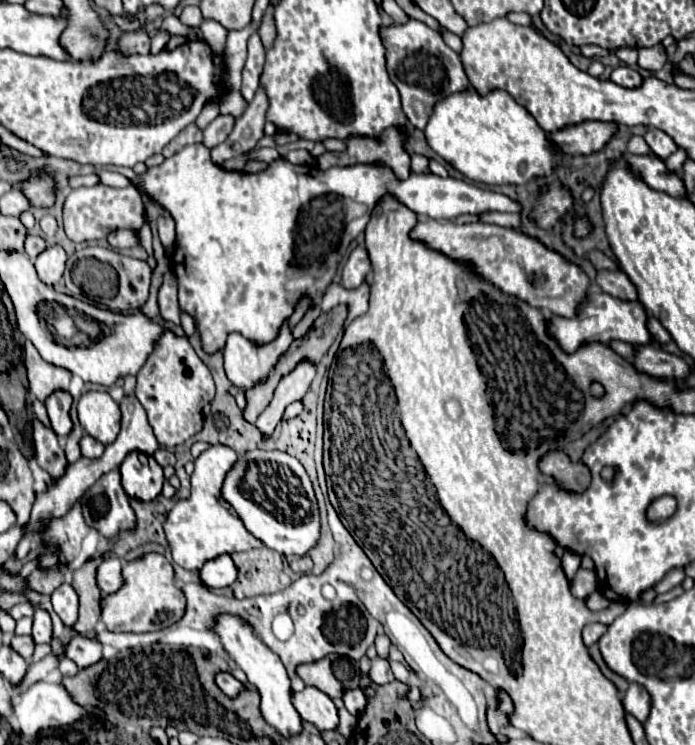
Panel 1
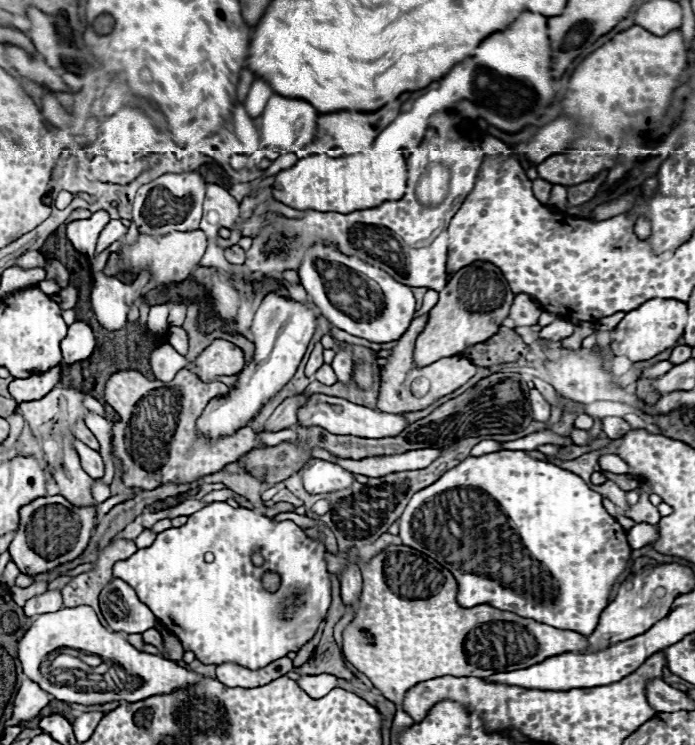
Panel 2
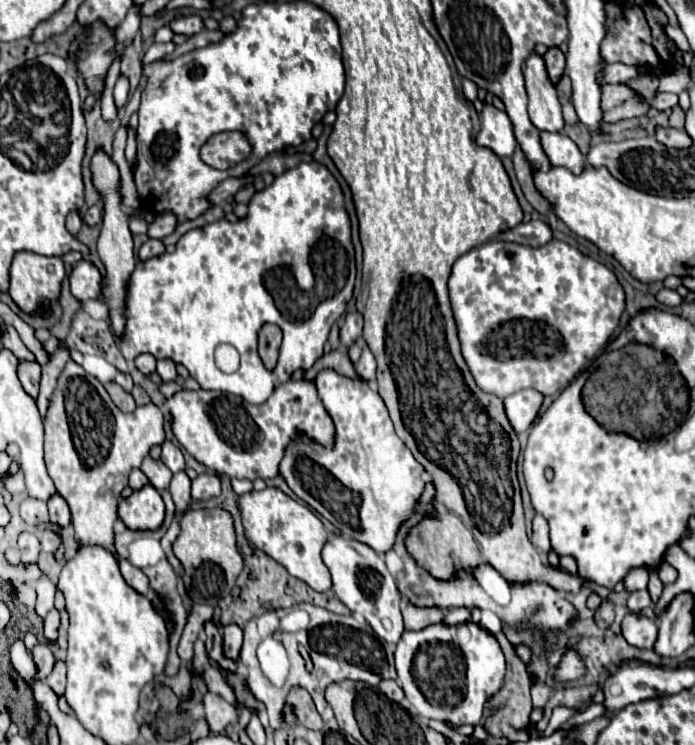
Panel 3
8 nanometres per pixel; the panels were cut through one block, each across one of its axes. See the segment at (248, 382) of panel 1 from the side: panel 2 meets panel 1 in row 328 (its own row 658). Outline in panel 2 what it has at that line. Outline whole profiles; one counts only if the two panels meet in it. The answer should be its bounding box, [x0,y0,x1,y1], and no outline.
[216,656,294,688]

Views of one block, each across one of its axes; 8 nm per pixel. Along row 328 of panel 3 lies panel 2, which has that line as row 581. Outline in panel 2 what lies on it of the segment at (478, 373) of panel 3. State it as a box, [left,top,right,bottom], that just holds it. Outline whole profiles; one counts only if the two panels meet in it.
[400,450,630,636]

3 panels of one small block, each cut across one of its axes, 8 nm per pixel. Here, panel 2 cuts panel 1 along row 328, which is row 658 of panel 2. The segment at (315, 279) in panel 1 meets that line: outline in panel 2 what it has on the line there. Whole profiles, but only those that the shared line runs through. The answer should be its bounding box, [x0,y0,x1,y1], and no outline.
[114,502,330,668]

